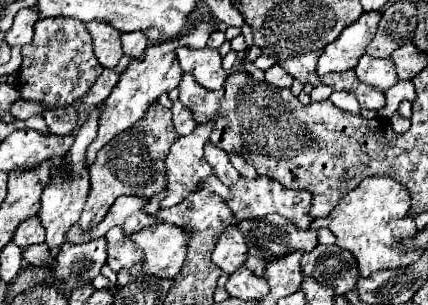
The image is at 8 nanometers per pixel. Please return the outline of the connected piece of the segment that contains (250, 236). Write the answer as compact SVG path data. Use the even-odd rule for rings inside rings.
M268 214L262 220L242 220L236 224L246 236L248 252L274 262L290 252L312 252L318 244L318 230L298 230L290 220Z

